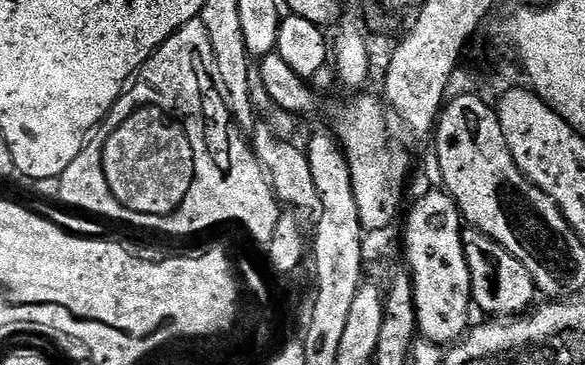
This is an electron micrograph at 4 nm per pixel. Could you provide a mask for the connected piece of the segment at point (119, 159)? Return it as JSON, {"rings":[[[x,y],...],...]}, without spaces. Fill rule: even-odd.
{"rings":[[[146,105],[146,106],[138,106],[134,108],[134,112],[130,113],[110,134],[110,136],[105,140],[104,144],[101,143],[100,149],[102,151],[102,163],[104,164],[104,172],[105,172],[105,179],[108,180],[109,187],[114,192],[114,195],[119,200],[120,204],[124,204],[126,208],[132,211],[138,211],[141,214],[169,214],[171,211],[173,211],[176,207],[180,205],[180,203],[183,202],[184,196],[187,195],[188,189],[190,189],[192,184],[192,176],[195,175],[195,153],[192,151],[192,146],[190,144],[190,141],[187,138],[187,132],[185,128],[183,128],[181,122],[179,122],[176,118],[174,118],[173,115],[170,115],[167,113],[166,110],[160,109],[160,107],[156,105]],[[166,186],[168,189],[170,189],[171,198],[169,198],[168,195],[165,194]]]}

